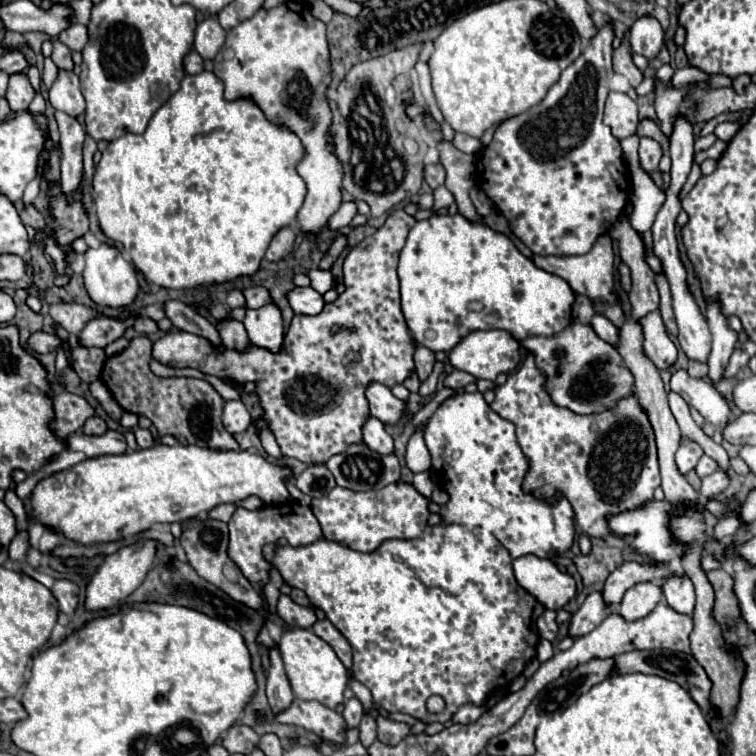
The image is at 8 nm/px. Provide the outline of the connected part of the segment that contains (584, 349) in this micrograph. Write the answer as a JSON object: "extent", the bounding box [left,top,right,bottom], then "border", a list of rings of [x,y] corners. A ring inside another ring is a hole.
{"extent":[520,322,634,414],"border":[[[572,322],[560,334],[544,338],[524,338],[520,346],[536,356],[538,368],[548,376],[548,392],[558,406],[566,406],[576,414],[594,414],[612,408],[620,398],[634,394],[634,378],[630,370],[622,364],[622,356],[604,340],[600,340],[588,324]],[[564,350],[566,358],[556,360],[554,352]]]}

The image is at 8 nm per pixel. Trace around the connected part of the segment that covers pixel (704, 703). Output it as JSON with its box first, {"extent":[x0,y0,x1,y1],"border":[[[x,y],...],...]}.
{"extent":[616,650,718,720],"border":[[[652,650],[652,652],[626,652],[622,656],[616,656],[616,668],[618,674],[628,674],[628,672],[642,672],[642,674],[656,674],[662,678],[668,678],[672,682],[678,682],[682,688],[686,688],[690,692],[690,696],[694,698],[694,702],[700,706],[700,710],[706,714],[708,720],[714,720],[718,716],[716,708],[710,702],[710,690],[712,690],[712,682],[708,680],[708,674],[704,672],[704,668],[700,668],[698,660],[692,654],[684,654],[684,652],[670,652],[670,650]]]}

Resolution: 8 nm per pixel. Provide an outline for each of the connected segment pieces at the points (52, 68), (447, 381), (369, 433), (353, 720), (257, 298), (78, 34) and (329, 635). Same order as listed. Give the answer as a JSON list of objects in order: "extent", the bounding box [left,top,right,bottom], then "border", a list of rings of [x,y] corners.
[{"extent":[42,58,58,86],"border":[[[46,58],[46,60],[44,60],[44,70],[42,70],[42,80],[46,82],[46,86],[50,86],[50,84],[54,82],[56,74],[58,74],[56,64],[54,64],[50,58]]]},{"extent":[444,370,476,390],"border":[[[458,370],[450,372],[450,374],[444,378],[444,386],[446,386],[446,388],[452,388],[452,390],[460,390],[460,388],[468,386],[470,382],[476,382],[476,378],[470,376],[470,374],[466,374],[466,372],[458,372]]]},{"extent":[362,416,394,454],"border":[[[368,416],[368,420],[364,420],[362,440],[364,440],[364,444],[368,444],[372,450],[376,450],[380,454],[394,452],[392,436],[386,432],[384,424],[380,420],[376,420],[374,416]]]},{"extent":[342,698,362,730],"border":[[[352,698],[344,704],[344,712],[342,712],[342,718],[346,722],[346,730],[350,728],[356,728],[362,720],[362,708],[360,708],[360,700],[358,698]]]},{"extent":[244,286,274,308],"border":[[[252,286],[252,288],[246,288],[244,290],[244,296],[246,296],[246,304],[248,304],[248,308],[262,308],[264,304],[272,304],[274,300],[272,300],[272,296],[270,296],[270,292],[266,290],[266,288],[262,288],[262,286]]]},{"extent":[58,24,88,52],"border":[[[72,24],[64,32],[60,32],[58,40],[62,44],[66,44],[70,50],[78,50],[80,52],[86,46],[86,42],[88,42],[88,30],[82,24]]]},{"extent":[312,618,352,668],"border":[[[326,618],[316,620],[316,624],[312,626],[312,632],[314,632],[316,636],[320,636],[322,640],[326,640],[326,642],[334,648],[334,652],[338,654],[338,658],[342,660],[342,664],[344,664],[346,668],[352,666],[352,648],[350,648],[350,644],[348,644],[348,640],[336,630],[336,626],[334,626],[330,620],[326,620]]]}]

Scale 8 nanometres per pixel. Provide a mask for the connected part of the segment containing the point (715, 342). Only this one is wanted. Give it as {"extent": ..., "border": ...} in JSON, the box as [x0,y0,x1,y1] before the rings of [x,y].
{"extent":[706,300,738,382],"border":[[[706,300],[706,320],[712,332],[712,352],[708,356],[710,372],[708,376],[718,382],[724,374],[724,368],[734,352],[738,334],[728,326],[728,318],[722,314],[722,306],[718,300]]]}

